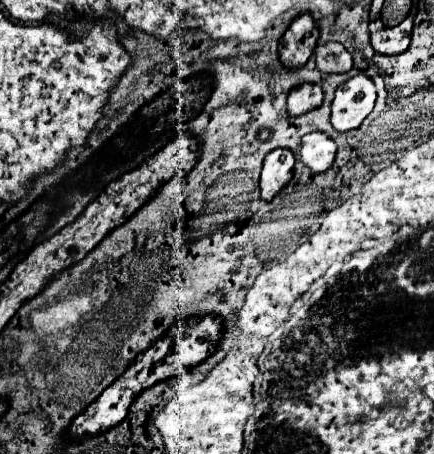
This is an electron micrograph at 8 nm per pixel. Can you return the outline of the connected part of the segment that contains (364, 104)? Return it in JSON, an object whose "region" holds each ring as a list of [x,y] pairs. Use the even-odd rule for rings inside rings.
{"region":[[[366,74],[352,76],[336,90],[330,116],[332,126],[340,132],[358,128],[364,122],[364,118],[374,110],[374,102],[376,102],[374,82]]]}

